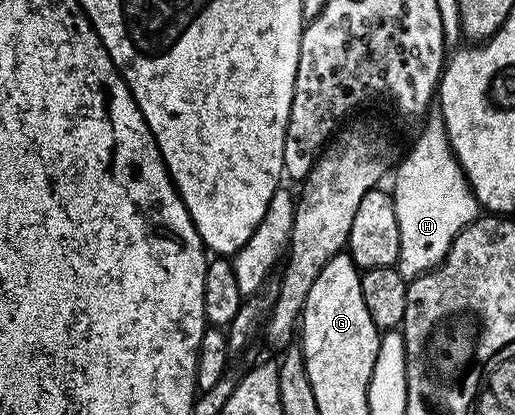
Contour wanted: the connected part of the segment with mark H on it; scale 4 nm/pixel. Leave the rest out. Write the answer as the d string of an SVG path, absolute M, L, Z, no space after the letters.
M439 112L427 115L424 127L416 138L416 143L408 150L408 155L395 167L396 183L390 186L390 193L394 200L394 216L398 216L398 232L400 233L400 261L398 269L401 276L406 280L417 278L419 274L425 274L433 270L440 261L448 255L458 232L466 228L472 221L481 217L482 207L474 196L468 177L464 175L464 169L460 161L456 159L455 152L446 132L444 118Z

